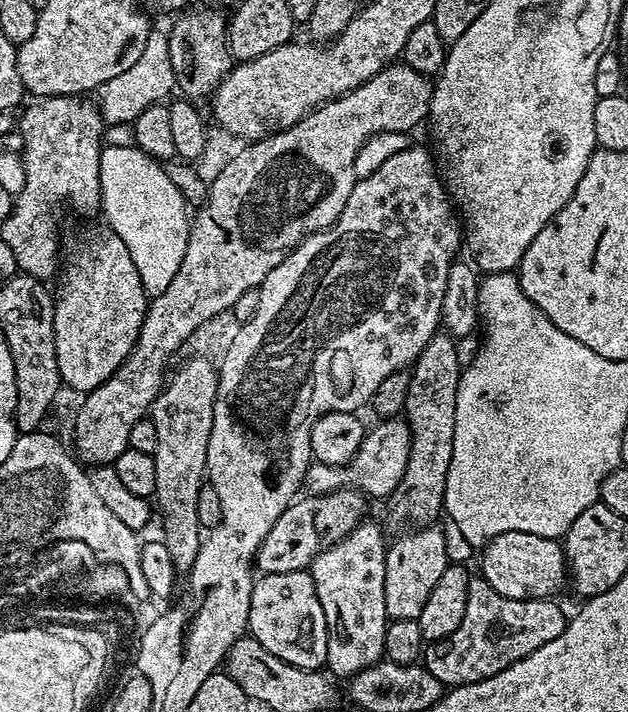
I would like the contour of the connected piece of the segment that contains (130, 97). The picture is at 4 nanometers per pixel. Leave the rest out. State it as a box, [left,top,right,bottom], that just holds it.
[94,29,176,125]

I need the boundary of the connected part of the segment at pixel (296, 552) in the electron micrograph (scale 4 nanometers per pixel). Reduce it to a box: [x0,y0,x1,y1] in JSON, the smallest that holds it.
[254,488,366,575]

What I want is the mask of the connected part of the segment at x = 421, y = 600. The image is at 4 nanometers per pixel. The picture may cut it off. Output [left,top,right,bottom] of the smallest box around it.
[386,527,450,621]

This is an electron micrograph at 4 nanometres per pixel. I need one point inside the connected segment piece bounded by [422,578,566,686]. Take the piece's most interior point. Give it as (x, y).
(496, 631)

